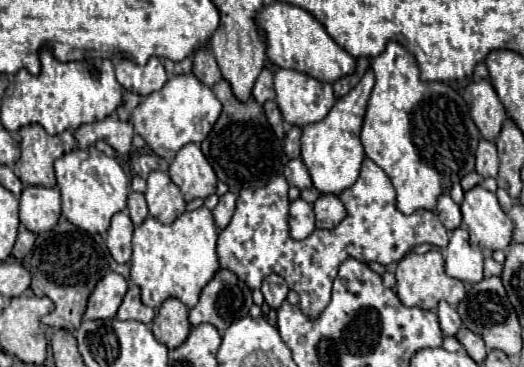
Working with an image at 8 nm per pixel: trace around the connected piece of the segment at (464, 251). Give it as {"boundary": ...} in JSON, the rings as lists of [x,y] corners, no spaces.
{"boundary":[[[458,227],[450,235],[450,245],[446,247],[446,273],[464,283],[476,283],[484,279],[484,253],[478,247],[472,247],[468,231]]]}

